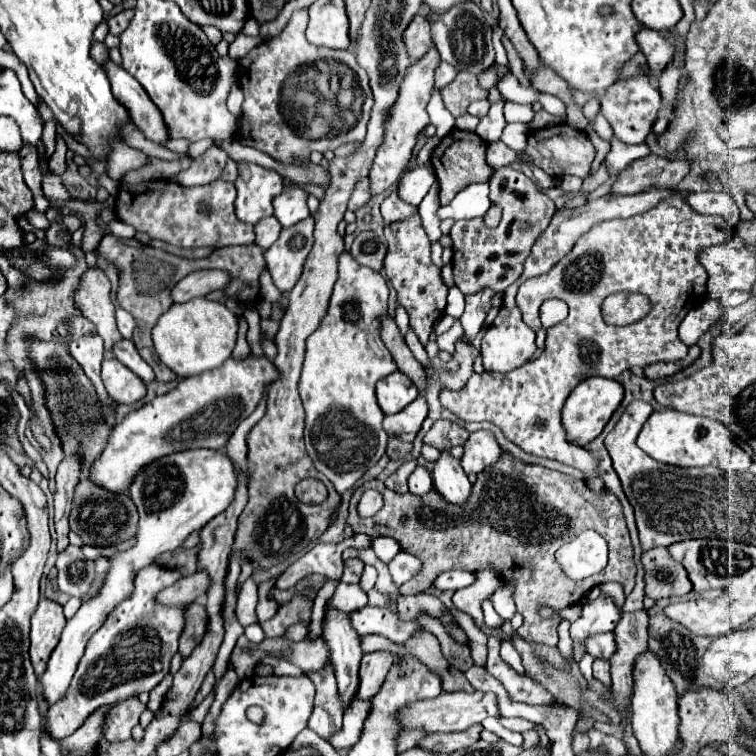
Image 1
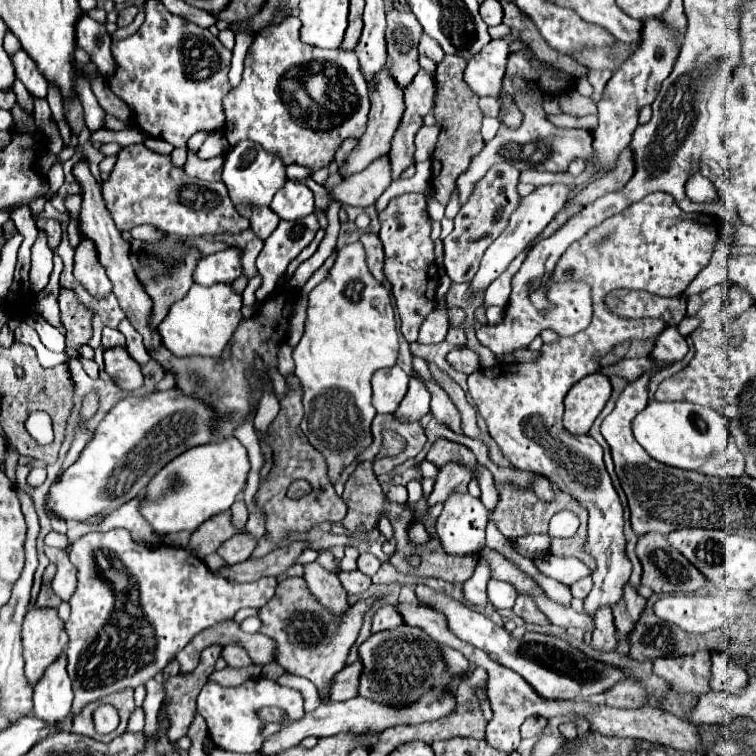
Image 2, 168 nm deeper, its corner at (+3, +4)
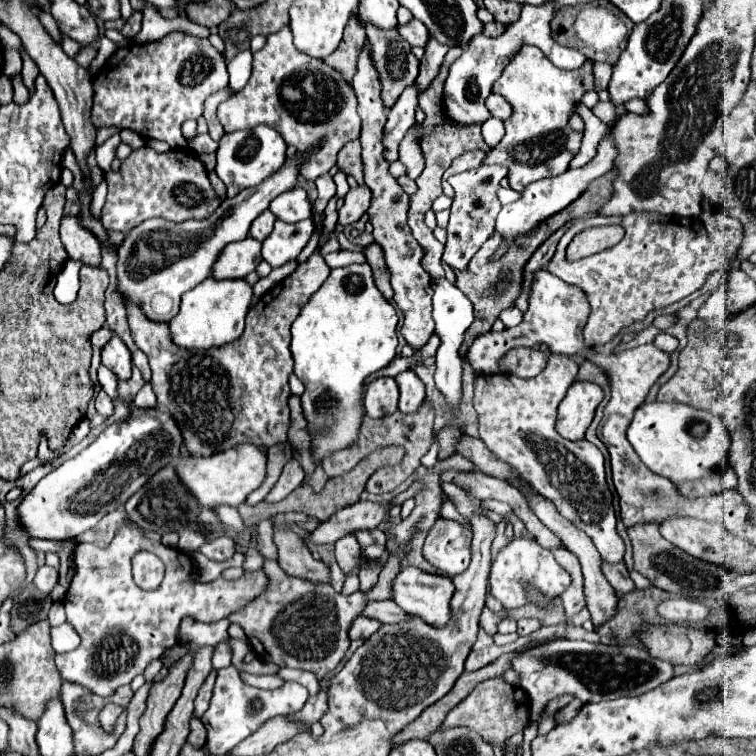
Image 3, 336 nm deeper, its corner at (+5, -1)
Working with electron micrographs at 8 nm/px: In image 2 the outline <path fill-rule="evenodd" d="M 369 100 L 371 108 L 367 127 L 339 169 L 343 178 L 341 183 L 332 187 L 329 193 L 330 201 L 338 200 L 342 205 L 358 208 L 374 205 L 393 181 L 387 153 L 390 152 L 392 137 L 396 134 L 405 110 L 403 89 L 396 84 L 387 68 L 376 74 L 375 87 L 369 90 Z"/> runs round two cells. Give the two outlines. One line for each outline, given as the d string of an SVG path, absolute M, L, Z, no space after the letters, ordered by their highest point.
M387 68L376 74L375 87L369 90L369 100L371 108L367 127L363 135L357 139L358 144L354 147L354 150L346 157L339 169L342 178L347 178L350 175L363 171L372 161L379 159L379 157L387 156L391 149L392 137L396 134L400 120L402 120L405 110L403 89L396 84Z
M388 156L379 157L368 167L354 175L343 178L332 187L330 201L338 200L342 205L365 208L374 205L390 186L391 168Z

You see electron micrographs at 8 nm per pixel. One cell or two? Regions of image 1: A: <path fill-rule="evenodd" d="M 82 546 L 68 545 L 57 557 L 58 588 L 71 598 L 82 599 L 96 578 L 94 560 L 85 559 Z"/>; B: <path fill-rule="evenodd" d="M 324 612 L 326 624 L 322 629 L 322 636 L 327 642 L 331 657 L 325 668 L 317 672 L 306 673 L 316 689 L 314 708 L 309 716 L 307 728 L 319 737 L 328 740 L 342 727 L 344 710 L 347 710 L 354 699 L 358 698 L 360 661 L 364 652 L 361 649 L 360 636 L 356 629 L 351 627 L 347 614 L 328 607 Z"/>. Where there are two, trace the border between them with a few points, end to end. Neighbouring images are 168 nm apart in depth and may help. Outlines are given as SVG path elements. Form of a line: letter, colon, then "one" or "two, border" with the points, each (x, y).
A: one
B: two, border (330, 662), (337, 684), (339, 701), (343, 710)

